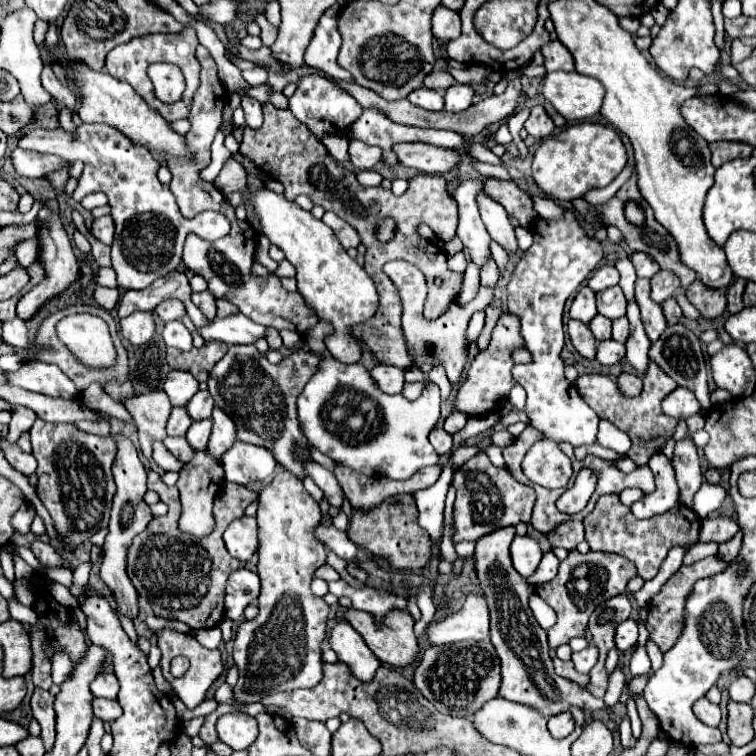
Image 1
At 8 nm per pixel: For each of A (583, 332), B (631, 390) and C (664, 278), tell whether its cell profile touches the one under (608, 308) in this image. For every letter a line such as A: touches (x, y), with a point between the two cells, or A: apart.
A: apart
B: apart
C: apart

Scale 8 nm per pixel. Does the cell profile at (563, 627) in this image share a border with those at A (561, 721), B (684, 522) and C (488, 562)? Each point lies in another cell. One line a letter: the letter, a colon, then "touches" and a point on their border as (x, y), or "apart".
A: apart
B: touches (619, 554)
C: touches (547, 640)

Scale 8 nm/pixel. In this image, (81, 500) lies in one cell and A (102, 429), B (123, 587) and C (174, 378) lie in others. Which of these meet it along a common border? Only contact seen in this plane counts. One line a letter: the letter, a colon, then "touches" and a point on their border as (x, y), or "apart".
A: touches (90, 432)
B: touches (113, 479)
C: apart

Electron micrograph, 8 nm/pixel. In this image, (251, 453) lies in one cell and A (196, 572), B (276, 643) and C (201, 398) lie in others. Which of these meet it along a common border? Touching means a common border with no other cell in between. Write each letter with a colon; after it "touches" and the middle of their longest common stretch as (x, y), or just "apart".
A: touches (236, 483)
B: touches (273, 475)
C: apart

